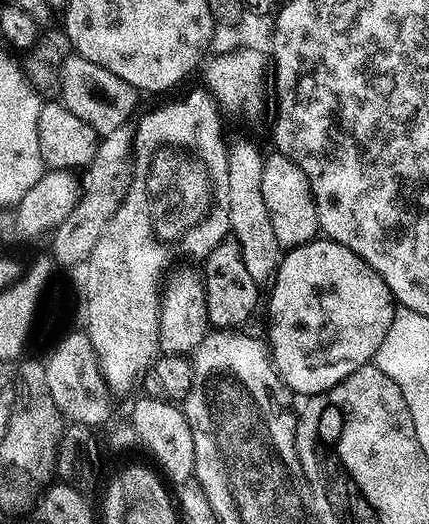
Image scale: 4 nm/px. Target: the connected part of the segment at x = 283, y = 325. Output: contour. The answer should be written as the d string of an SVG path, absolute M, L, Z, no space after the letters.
M318 237L302 247L288 248L282 254L281 264L277 266L277 274L271 280L272 287L273 292L269 295L269 339L267 338L267 346L271 352L273 366L277 368L280 382L286 383L295 394L301 395L300 397L323 393L327 389L339 385L339 381L343 381L351 373L358 371L360 367L366 366L376 356L379 345L383 345L383 337L387 337L387 329L391 329L395 300L392 293L389 292L389 287L383 281L383 277L378 271L371 269L371 265L367 265L367 261L363 261L363 257L359 257L351 249L339 245L333 239Z

